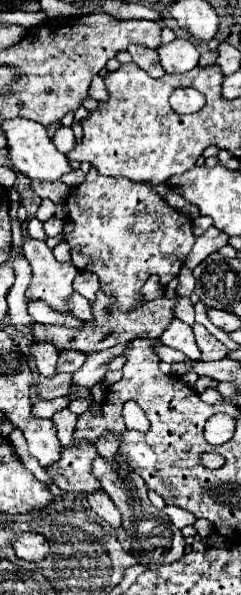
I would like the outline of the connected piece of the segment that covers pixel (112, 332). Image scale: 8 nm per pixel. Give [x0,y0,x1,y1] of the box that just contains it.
[32,288,176,354]

